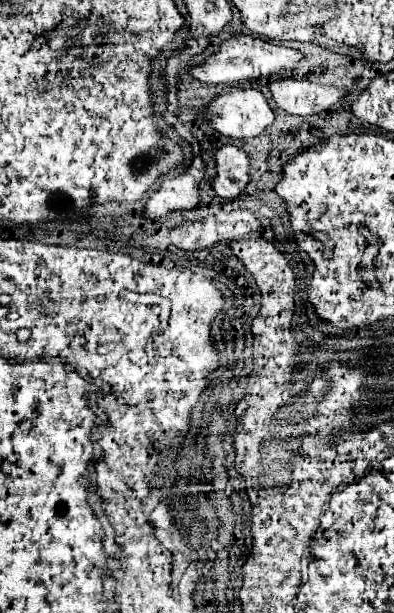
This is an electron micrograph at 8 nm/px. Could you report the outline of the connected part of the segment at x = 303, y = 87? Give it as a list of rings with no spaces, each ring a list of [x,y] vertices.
[[[294,78],[276,80],[268,88],[272,92],[274,102],[288,114],[296,116],[308,116],[330,110],[336,102],[346,98],[346,92],[342,88],[320,86],[308,80]]]

